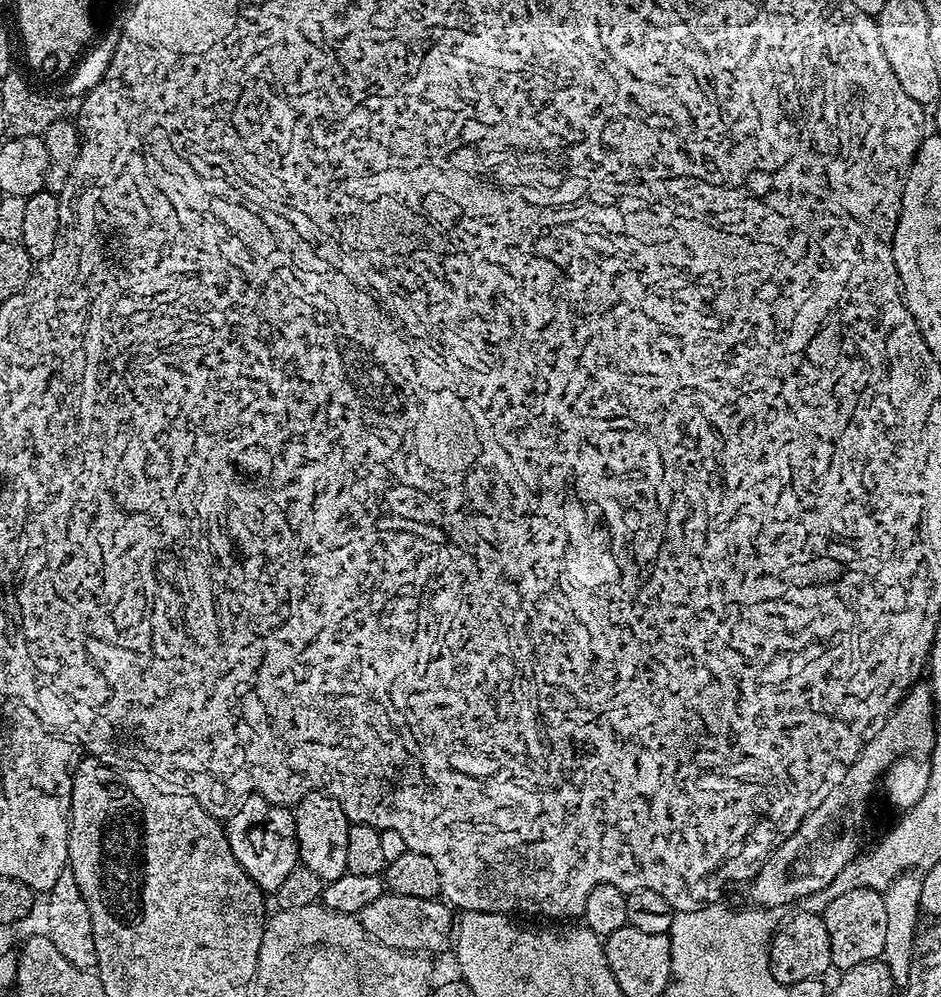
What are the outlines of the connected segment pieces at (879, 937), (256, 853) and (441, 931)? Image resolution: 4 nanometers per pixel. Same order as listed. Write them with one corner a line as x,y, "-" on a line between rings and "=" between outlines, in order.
865,888
850,890
834,898
822,915
826,922
826,934
830,934
833,969
843,970
883,957
886,946
886,902
881,893
=
251,795
240,801
226,821
230,848
246,874
265,894
274,894
290,870
300,864
300,847
296,833
296,818
291,807
271,804
264,796
=
386,894
370,902
370,906
358,913
358,919
369,934
378,942
399,952
414,952
417,954
433,954
451,945
454,940
453,909
443,899
437,898
406,898

